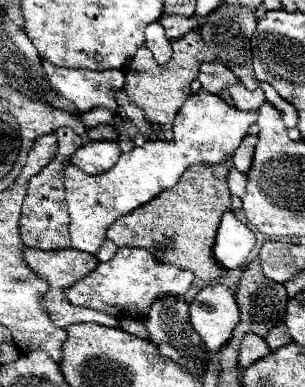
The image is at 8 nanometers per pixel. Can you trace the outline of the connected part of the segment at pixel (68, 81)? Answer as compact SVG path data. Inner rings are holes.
M42 62L48 72L50 84L68 100L76 100L76 108L80 113L101 106L111 111L118 110L116 92L124 88L124 72L122 70L72 70L60 68L48 62Z

